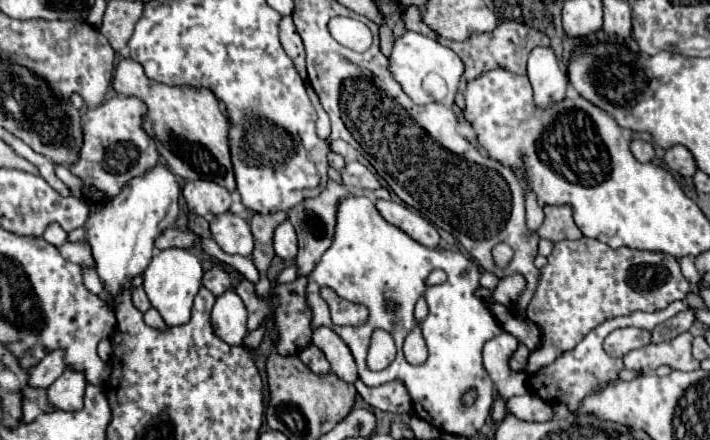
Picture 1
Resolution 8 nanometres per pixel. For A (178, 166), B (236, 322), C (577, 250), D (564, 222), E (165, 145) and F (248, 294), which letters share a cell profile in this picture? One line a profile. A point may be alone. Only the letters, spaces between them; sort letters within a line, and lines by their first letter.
A E
B
C
D
F

